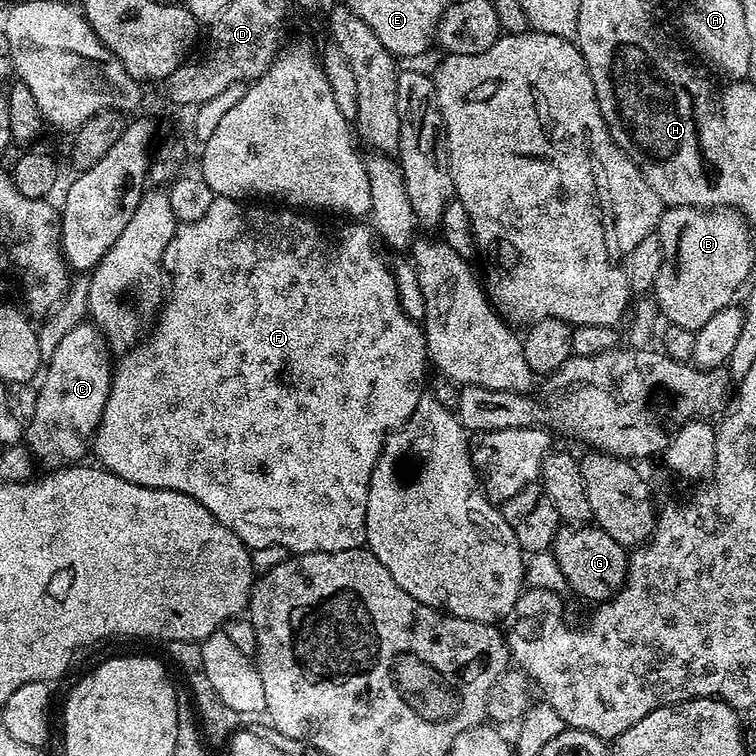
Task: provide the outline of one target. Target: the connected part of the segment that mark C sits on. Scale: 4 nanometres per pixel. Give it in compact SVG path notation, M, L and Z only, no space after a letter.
M87 323L76 324L69 332L62 333L60 341L53 346L52 353L49 356L47 353L46 363L42 368L42 379L39 381L40 389L37 390L36 401L32 404L32 417L26 420L23 443L27 444L28 451L39 463L41 460L45 464L43 467L48 470L71 466L89 455L92 436L96 432L96 427L100 425L102 410L112 389L114 352L109 347L104 333L95 323Z

